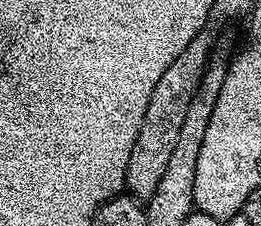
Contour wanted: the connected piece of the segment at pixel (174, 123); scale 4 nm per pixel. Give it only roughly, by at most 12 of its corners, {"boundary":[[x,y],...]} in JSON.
{"boundary":[[201,29],[160,75],[128,155],[127,194],[156,191],[215,48]]}

